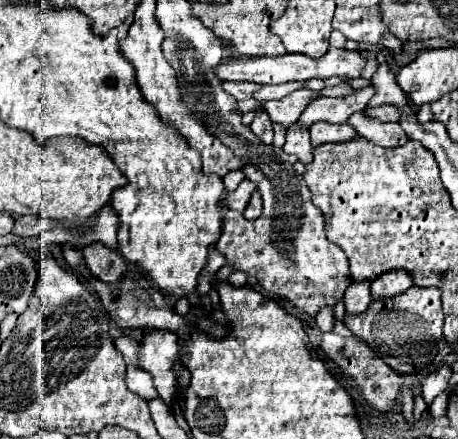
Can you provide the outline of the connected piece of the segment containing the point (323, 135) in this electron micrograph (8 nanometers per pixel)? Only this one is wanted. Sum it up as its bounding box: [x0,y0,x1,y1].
[310,122,356,146]

